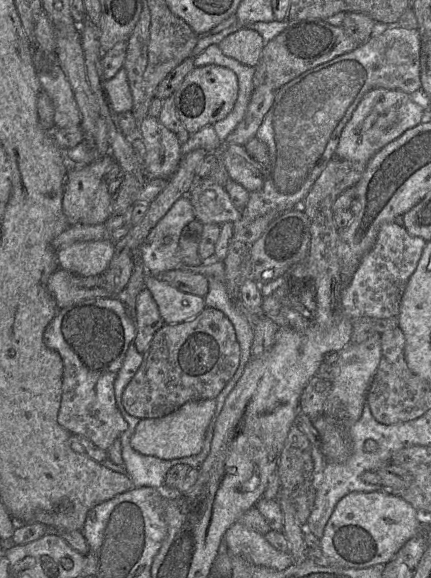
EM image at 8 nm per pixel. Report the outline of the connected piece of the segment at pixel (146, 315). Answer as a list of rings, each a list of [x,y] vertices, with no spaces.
[[[147,288],[142,289],[137,296],[134,319],[137,332],[133,342],[137,351],[143,354],[164,324],[157,303]]]

